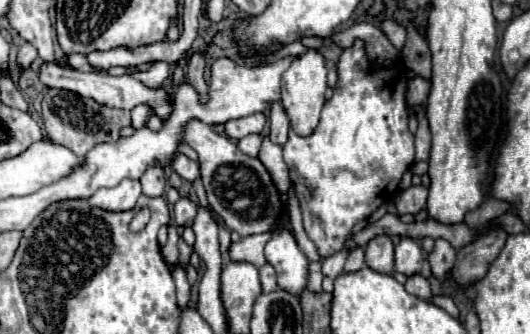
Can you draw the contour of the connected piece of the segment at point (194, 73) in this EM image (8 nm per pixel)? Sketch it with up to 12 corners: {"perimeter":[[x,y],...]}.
{"perimeter":[[196,53],[188,59],[188,83],[198,91],[200,101],[208,101],[204,81],[206,57]]}

